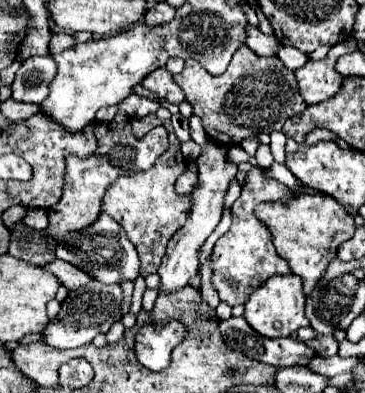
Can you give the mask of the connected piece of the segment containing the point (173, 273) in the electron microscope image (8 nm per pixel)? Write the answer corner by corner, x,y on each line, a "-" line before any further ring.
209,142
209,146
203,148
203,152
197,160
197,166
199,166
199,184
197,184
193,198
191,198
193,206
191,206
185,226
179,232
175,232
175,236
167,244
167,252
163,256
159,272
157,272
161,278
159,292
183,290
185,286
189,286
189,280
193,276
197,276
201,246
209,238
209,234
217,228
217,224
221,220
221,210
223,210
223,196
227,192
229,180
237,174
237,166
227,162
227,146
225,144

